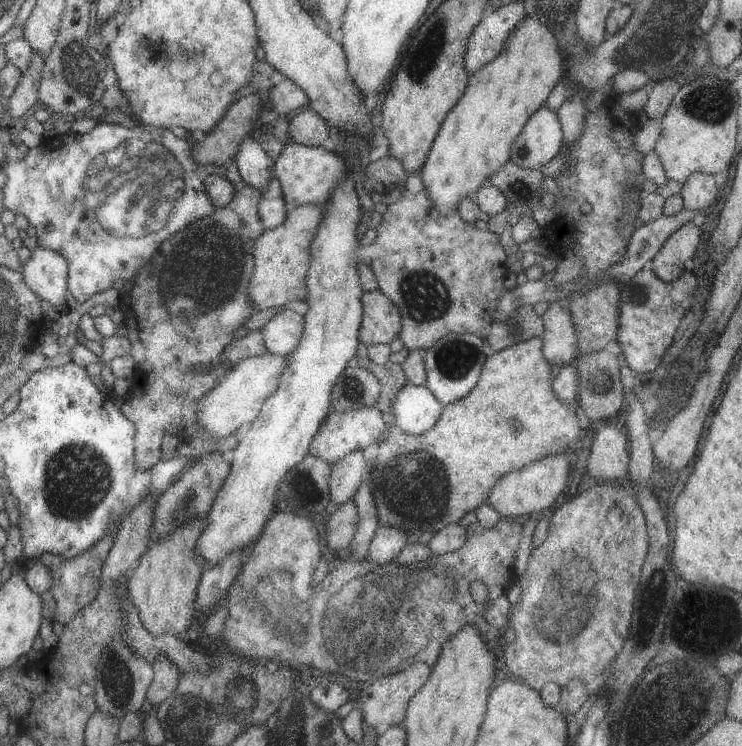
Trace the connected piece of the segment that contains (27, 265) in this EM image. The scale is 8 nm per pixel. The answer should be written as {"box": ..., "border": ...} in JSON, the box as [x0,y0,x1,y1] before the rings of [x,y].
{"box":[19,246,69,308],"border":[[[37,246],[19,268],[23,284],[35,292],[45,306],[65,308],[67,292],[67,272],[69,264],[61,252],[53,252]]]}

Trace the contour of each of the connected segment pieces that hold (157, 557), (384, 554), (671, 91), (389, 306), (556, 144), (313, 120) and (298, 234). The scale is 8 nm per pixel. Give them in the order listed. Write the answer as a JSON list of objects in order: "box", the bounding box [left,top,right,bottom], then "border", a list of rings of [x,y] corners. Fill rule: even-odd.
[{"box":[129,516,207,638],"border":[[[193,516],[185,522],[173,524],[169,532],[149,542],[145,552],[139,556],[135,568],[131,568],[129,572],[129,602],[133,604],[139,622],[153,636],[169,634],[185,638],[187,630],[191,628],[197,602],[197,588],[203,574],[203,556],[195,552],[195,546],[201,532],[205,532],[205,526],[207,516]]]},{"box":[367,528,407,568],"border":[[[379,528],[375,536],[369,542],[369,554],[367,560],[381,568],[381,564],[389,564],[395,560],[395,556],[407,546],[407,534],[397,528]]]},{"box":[643,74,681,122],"border":[[[675,74],[669,78],[669,80],[663,80],[663,82],[657,82],[657,84],[651,84],[649,88],[649,96],[647,96],[647,102],[643,106],[643,112],[649,120],[657,120],[661,122],[667,108],[671,106],[671,100],[675,96],[675,92],[681,88],[681,82],[679,78],[675,78]]]},{"box":[359,290,401,344],"border":[[[379,290],[361,294],[361,328],[359,340],[361,344],[391,344],[393,338],[399,336],[401,330],[401,314],[399,308],[383,296]]]},{"box":[509,106,563,170],"border":[[[541,106],[529,116],[523,130],[513,138],[509,146],[511,160],[527,170],[539,170],[559,156],[563,144],[563,130],[557,112],[549,106]]]},{"box":[289,110,329,148],"border":[[[301,110],[289,122],[289,142],[309,148],[321,148],[325,142],[329,142],[325,120],[311,110]]]},{"box":[245,206,321,314],"border":[[[293,206],[287,208],[287,214],[279,226],[263,230],[253,240],[253,272],[245,286],[247,300],[253,306],[253,314],[283,308],[293,300],[305,298],[303,280],[309,264],[309,240],[319,220],[321,210],[317,206]]]}]

